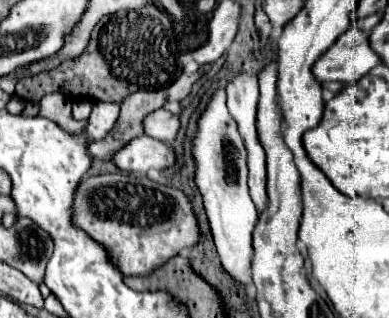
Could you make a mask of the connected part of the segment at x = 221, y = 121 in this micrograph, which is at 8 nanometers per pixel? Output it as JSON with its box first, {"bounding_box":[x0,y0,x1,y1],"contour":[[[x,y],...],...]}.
{"bounding_box":[192,87,258,287],"contour":[[[222,87],[214,91],[198,119],[198,131],[192,141],[192,157],[194,183],[204,201],[222,267],[238,285],[248,287],[252,283],[252,235],[256,229],[258,213],[248,193],[248,149],[238,131],[238,123],[228,111],[226,89]]]}

